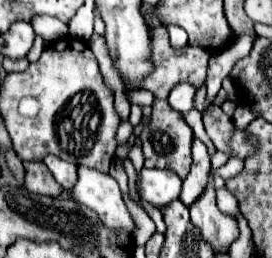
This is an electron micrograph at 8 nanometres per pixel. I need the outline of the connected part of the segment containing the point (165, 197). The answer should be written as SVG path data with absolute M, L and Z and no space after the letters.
M141 169L137 187L139 187L139 195L145 203L149 203L157 209L163 209L179 197L181 179L173 171Z

